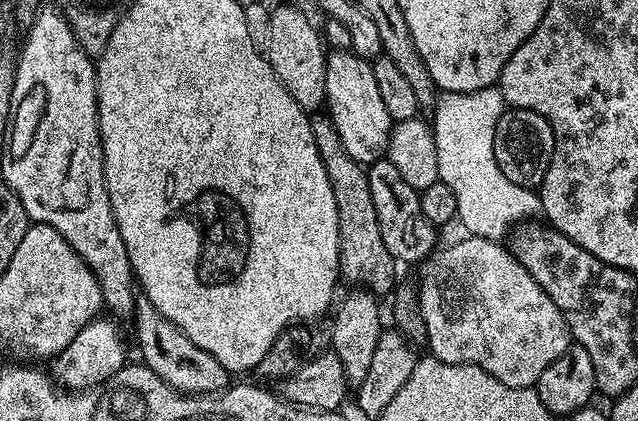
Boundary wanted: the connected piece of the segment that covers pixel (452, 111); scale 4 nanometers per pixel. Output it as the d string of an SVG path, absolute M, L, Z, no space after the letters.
M490 87L474 93L442 92L431 109L431 124L439 155L439 179L451 187L451 195L455 195L456 220L461 221L468 236L498 243L504 242L505 236L508 238L525 223L520 221L541 213L540 196L534 190L511 183L511 179L499 171L495 159L495 127L506 108L500 88Z

